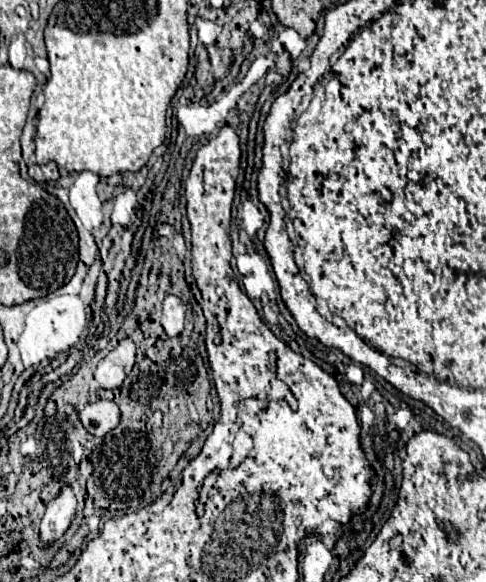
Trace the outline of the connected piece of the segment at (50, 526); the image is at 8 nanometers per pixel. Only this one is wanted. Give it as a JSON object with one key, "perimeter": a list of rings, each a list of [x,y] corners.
{"perimeter":[[[65,483],[47,505],[47,511],[41,519],[41,539],[45,543],[53,543],[55,539],[59,539],[69,529],[75,509],[77,509],[75,491],[69,483]]]}

